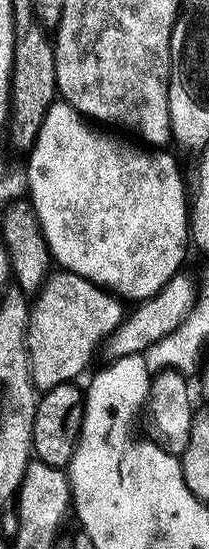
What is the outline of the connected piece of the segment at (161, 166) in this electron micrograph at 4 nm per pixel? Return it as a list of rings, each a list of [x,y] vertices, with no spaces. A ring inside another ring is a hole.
[[[57,102],[52,106],[49,110],[49,114],[45,118],[45,122],[41,126],[41,134],[35,140],[34,148],[30,149],[29,157],[31,156],[31,165],[25,169],[25,175],[27,178],[27,187],[29,189],[29,201],[32,207],[35,209],[36,218],[40,222],[40,226],[43,228],[44,238],[47,240],[47,244],[50,248],[50,255],[53,257],[54,263],[60,264],[63,268],[68,268],[71,272],[83,272],[79,274],[90,274],[92,277],[95,276],[119,276],[119,288],[118,291],[120,293],[123,292],[131,292],[131,296],[135,299],[135,302],[142,302],[145,300],[152,300],[155,298],[158,292],[163,291],[163,287],[168,284],[169,282],[173,282],[173,278],[177,275],[180,275],[184,271],[183,262],[187,258],[187,244],[189,248],[189,188],[186,188],[183,185],[183,180],[181,177],[178,176],[179,172],[179,164],[177,161],[174,160],[173,157],[170,156],[170,151],[167,150],[144,150],[138,143],[132,142],[130,139],[127,140],[114,140],[111,136],[106,136],[106,131],[100,130],[98,127],[92,126],[88,121],[84,118],[82,114],[78,110],[73,107],[71,104],[65,104],[62,102]]]

